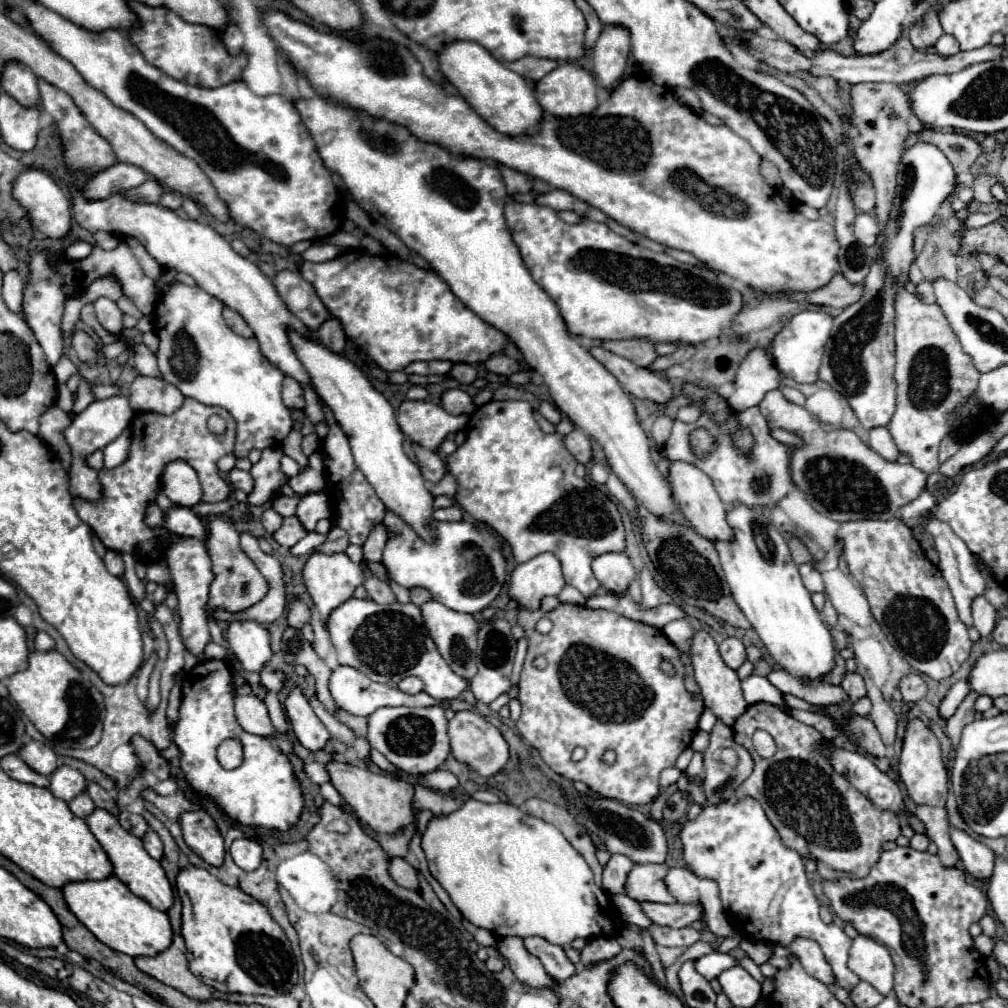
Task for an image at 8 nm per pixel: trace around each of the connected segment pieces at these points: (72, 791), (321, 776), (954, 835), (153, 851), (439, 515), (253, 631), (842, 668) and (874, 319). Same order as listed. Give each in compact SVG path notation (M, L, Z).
M60 766L50 776L50 792L64 802L70 802L76 796L80 796L82 792L86 792L86 786L88 786L88 782L84 780L84 776L68 766Z
M314 762L314 764L306 764L304 770L306 770L308 778L310 778L312 782L316 782L316 784L330 782L330 776L328 776L328 770L326 770L324 764L318 764L318 762Z
M950 828L950 838L966 872L986 882L994 868L994 852L958 828Z
M154 830L146 832L146 836L144 836L142 840L144 840L144 848L148 850L148 854L150 854L152 858L160 860L164 852L162 852L162 842L160 842L160 838L156 836L156 832L154 832Z
M450 506L450 508L434 508L432 518L434 518L434 520L458 522L458 520L462 520L462 510L460 510L460 506Z
M232 620L228 624L226 638L246 670L260 672L268 664L272 650L268 630L262 622Z
M836 654L836 666L834 666L834 670L828 672L828 676L824 676L822 680L828 682L828 684L832 684L832 686L838 686L842 682L842 678L844 678L844 672L846 672L846 664L844 664L842 656Z
M918 142L904 150L898 168L898 184L894 208L884 228L888 238L882 258L872 264L866 278L864 296L834 318L830 342L818 370L820 380L838 390L858 416L866 430L888 426L896 410L896 380L894 380L894 280L908 282L908 268L914 262L912 232L918 226L932 222L940 204L956 192L956 174L948 158L932 144Z

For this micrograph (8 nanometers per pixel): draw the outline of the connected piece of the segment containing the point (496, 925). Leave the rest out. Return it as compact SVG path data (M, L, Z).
M466 800L450 816L432 818L422 834L422 848L428 860L430 874L450 894L454 906L472 924L490 930L496 938L504 936L540 936L552 944L566 946L574 938L590 938L614 934L614 908L610 908L610 896L594 884L594 876L586 860L572 848L552 824L524 814L514 804L484 804L478 800Z

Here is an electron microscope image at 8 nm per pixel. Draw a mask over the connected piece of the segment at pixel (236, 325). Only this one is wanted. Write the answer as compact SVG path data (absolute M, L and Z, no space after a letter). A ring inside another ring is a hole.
M224 308L224 320L226 320L226 324L228 324L236 334L240 334L240 336L244 336L244 338L252 338L252 336L254 336L254 332L250 330L250 326L244 322L244 318L242 318L238 312L234 312L232 308Z

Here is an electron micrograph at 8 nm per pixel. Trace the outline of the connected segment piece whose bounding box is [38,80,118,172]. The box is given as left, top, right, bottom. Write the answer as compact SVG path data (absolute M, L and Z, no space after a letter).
M38 80L38 88L40 88L40 104L42 108L52 114L60 136L62 136L62 144L64 144L64 160L66 166L70 170L104 170L108 166L114 166L118 160L114 156L112 146L88 124L88 120L82 116L82 112L76 108L74 100L60 88L48 84L46 80Z

